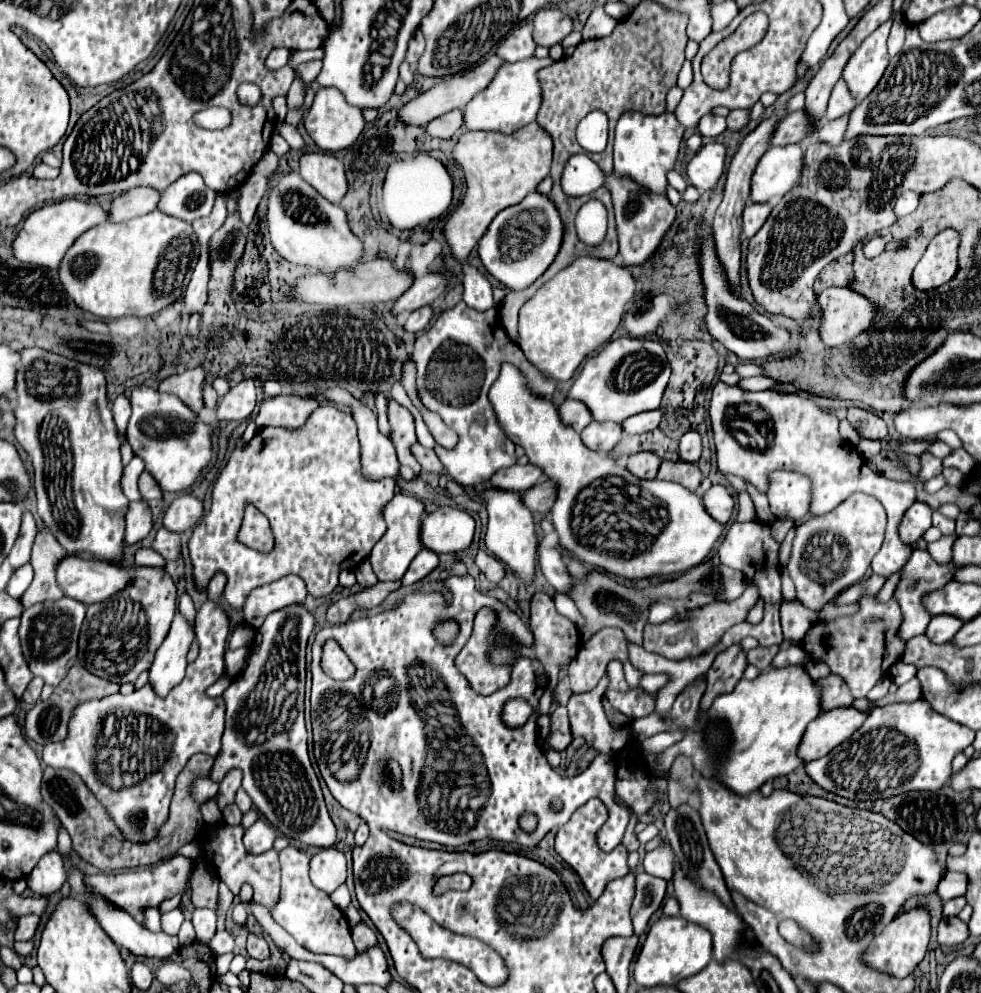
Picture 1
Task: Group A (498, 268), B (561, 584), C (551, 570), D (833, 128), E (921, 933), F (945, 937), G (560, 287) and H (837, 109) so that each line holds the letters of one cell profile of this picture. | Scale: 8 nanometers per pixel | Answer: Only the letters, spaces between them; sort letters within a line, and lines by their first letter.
A
B C
D
E
F
G
H

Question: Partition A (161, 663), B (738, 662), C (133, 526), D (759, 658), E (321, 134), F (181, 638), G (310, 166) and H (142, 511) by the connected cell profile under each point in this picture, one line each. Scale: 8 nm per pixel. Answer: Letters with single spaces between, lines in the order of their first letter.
A F
B
C H
D
E
G

